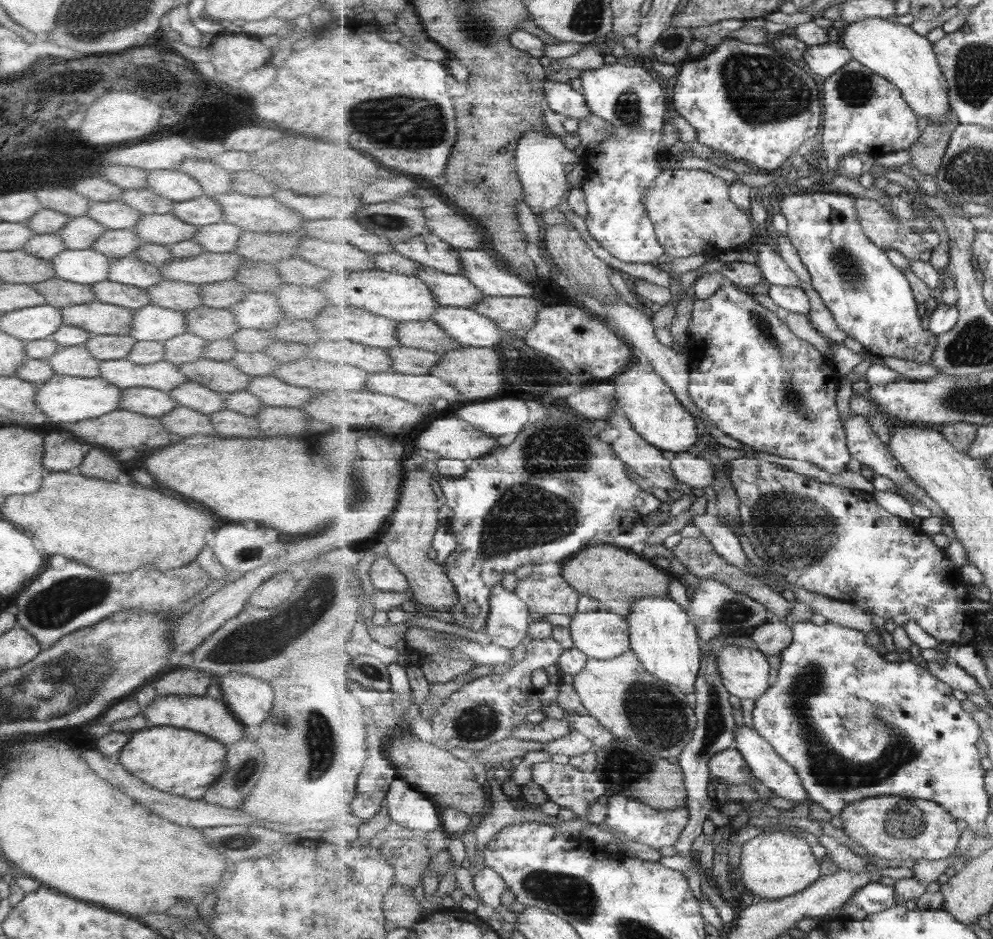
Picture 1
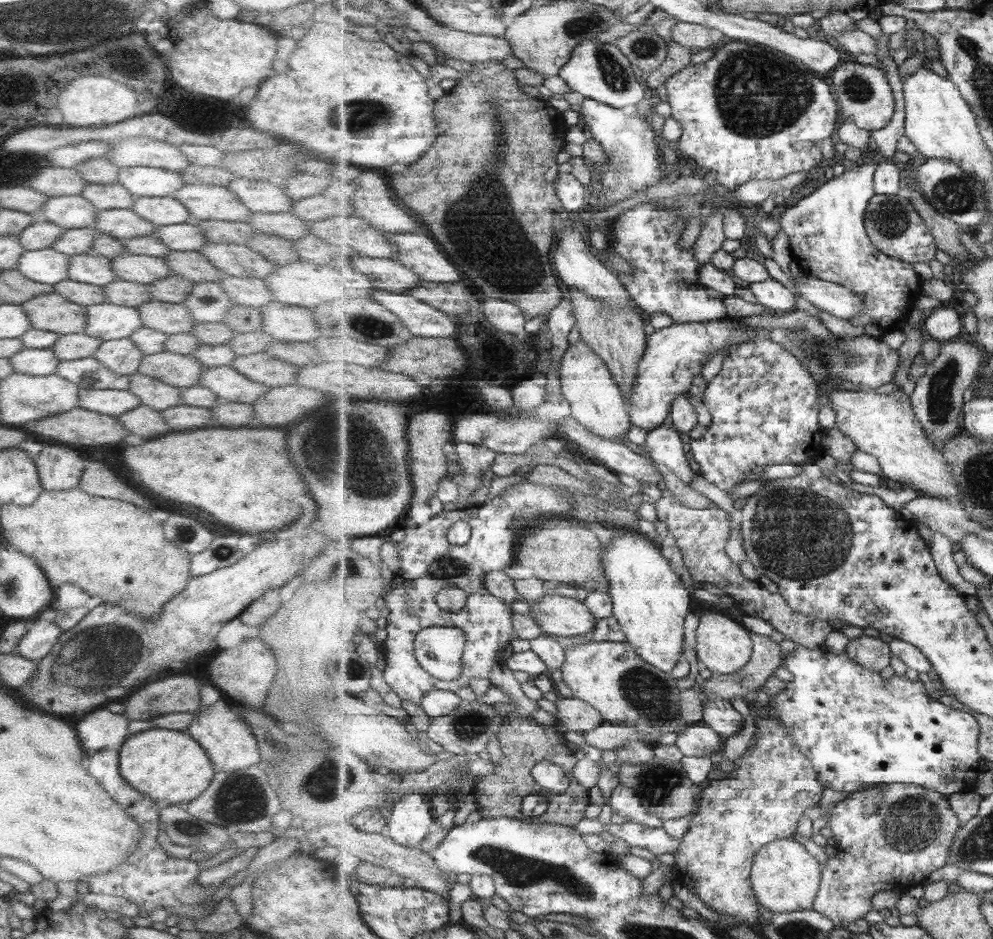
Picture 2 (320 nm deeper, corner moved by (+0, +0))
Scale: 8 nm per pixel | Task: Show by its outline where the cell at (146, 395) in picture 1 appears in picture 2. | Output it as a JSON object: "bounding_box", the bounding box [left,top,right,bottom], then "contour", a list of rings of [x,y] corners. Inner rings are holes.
{"bounding_box":[76,388,138,416],"contour":[[[80,388],[76,407],[105,416],[117,416],[138,407],[138,398],[131,392],[123,390],[95,390]]]}

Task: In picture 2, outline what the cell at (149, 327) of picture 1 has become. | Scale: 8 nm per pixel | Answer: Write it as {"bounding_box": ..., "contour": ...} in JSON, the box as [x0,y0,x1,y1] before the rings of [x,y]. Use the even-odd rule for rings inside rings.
{"bounding_box":[82,302,143,341],"contour":[[[103,302],[87,305],[85,315],[82,334],[99,341],[129,338],[136,328],[143,327],[135,308]]]}

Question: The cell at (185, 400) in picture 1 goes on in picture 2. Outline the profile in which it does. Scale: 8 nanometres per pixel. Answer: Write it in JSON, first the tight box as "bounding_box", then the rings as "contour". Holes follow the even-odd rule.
{"bounding_box":[125,371,180,411],"contour":[[[137,371],[132,375],[128,375],[128,385],[125,389],[138,398],[141,406],[146,406],[156,411],[179,405],[178,394],[180,389],[163,384],[151,377],[143,376]]]}

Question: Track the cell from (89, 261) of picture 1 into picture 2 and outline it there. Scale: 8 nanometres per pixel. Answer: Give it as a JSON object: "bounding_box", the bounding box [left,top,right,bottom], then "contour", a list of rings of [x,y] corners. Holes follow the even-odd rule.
{"bounding_box":[16,248,69,284],"contour":[[[48,248],[25,251],[17,260],[16,270],[33,282],[53,284],[66,278],[69,258]]]}

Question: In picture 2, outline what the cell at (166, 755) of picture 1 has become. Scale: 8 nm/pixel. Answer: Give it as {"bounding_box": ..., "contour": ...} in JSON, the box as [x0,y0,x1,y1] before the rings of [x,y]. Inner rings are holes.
{"bounding_box":[118,728,214,806],"contour":[[[154,728],[129,737],[118,748],[118,771],[127,784],[142,797],[160,805],[184,806],[207,788],[214,770],[206,752],[185,732]]]}

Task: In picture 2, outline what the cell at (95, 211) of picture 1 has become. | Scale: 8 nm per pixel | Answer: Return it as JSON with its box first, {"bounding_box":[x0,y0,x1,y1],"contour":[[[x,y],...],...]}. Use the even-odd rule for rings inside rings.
{"bounding_box":[41,196,95,229],"contour":[[[81,196],[47,197],[41,206],[43,221],[59,229],[92,227],[95,224],[95,208]]]}

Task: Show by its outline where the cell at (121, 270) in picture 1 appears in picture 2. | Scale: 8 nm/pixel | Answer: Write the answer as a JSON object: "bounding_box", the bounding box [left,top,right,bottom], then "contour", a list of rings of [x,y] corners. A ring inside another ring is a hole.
{"bounding_box":[66,252,117,286],"contour":[[[90,252],[69,257],[66,278],[73,282],[103,286],[117,278],[111,271],[109,259]]]}

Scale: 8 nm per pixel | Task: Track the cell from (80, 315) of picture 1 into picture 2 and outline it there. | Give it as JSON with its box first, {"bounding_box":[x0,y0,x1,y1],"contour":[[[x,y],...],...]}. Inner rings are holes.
{"bounding_box":[18,292,85,336],"contour":[[[53,292],[34,296],[21,302],[18,307],[25,313],[29,326],[35,330],[58,336],[83,332],[85,307],[73,304]]]}

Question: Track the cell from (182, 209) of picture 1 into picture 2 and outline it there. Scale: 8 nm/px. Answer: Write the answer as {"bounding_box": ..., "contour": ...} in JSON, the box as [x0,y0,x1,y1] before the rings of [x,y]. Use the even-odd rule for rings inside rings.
{"bounding_box":[128,196,190,227],"contour":[[[167,196],[135,198],[128,210],[135,213],[141,220],[149,222],[153,227],[183,224],[190,219],[187,209],[179,201]]]}

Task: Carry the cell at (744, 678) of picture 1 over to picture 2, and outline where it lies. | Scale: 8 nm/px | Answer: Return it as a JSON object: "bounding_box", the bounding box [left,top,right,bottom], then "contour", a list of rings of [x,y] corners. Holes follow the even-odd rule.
{"bounding_box":[695,612,753,674],"contour":[[[705,612],[699,618],[699,625],[695,631],[696,654],[700,666],[705,666],[713,674],[733,674],[751,660],[753,654],[753,640],[751,631],[734,616],[719,612]]]}

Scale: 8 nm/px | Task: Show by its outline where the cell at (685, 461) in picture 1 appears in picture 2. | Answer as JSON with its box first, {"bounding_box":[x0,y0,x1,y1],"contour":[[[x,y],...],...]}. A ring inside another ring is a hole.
{"bounding_box":[645,424,699,484],"contour":[[[665,424],[654,428],[646,435],[645,448],[648,456],[655,462],[667,466],[675,476],[685,484],[693,480],[693,476],[699,476],[699,472],[693,472],[687,463],[690,457],[688,439],[675,427]]]}

